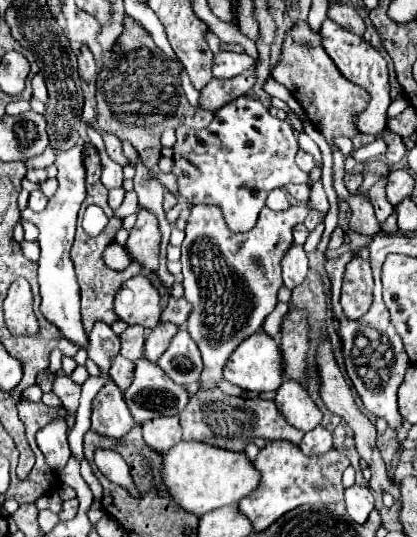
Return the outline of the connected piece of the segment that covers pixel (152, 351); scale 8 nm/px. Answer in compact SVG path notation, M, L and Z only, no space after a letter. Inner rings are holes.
M161 322L157 324L149 336L147 336L147 342L145 342L145 352L143 356L151 362L157 362L159 356L165 352L165 348L171 344L175 332L179 332L179 326L177 324L167 324L167 322Z

